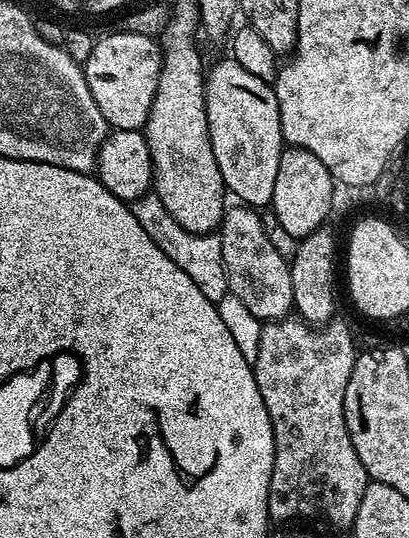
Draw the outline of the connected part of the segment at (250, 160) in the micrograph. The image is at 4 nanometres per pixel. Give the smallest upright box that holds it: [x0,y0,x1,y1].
[204,60,286,207]

